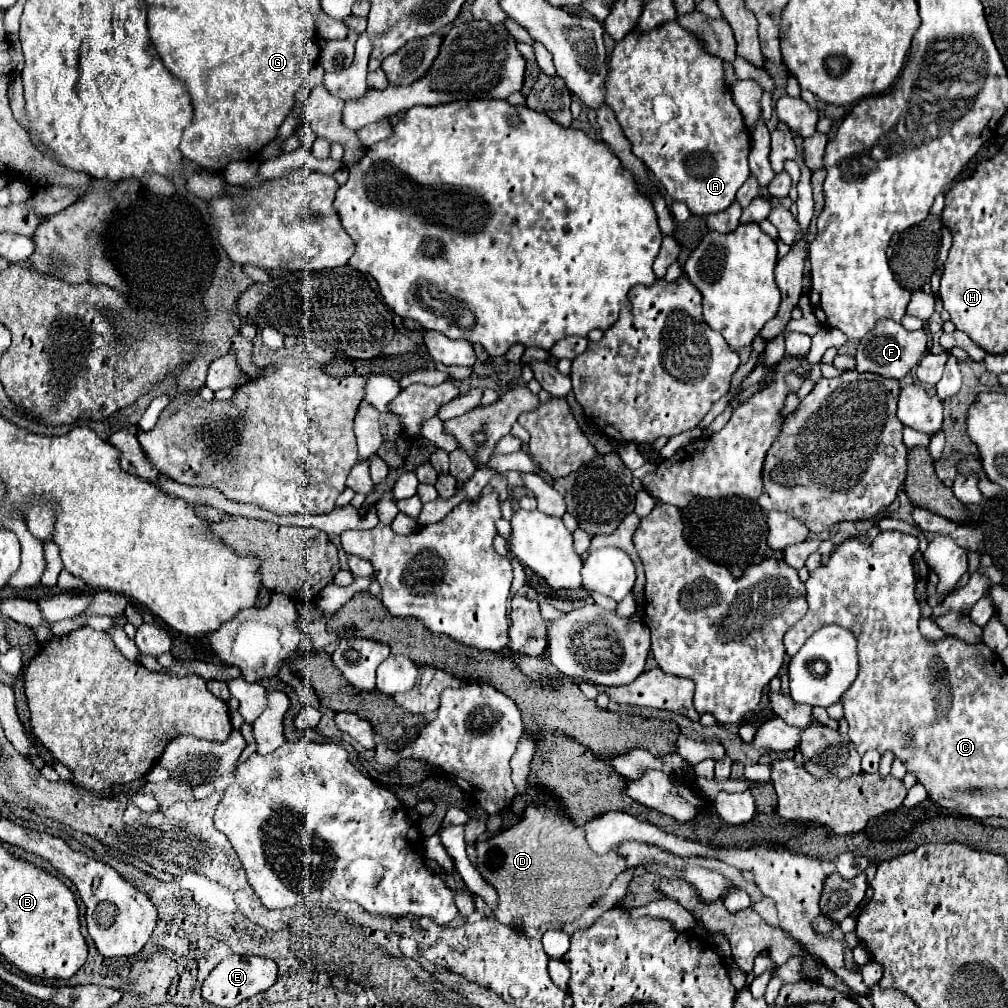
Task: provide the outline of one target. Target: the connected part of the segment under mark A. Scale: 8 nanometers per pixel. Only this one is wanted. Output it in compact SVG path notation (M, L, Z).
M670 21L644 35L630 33L618 41L608 67L606 105L614 109L624 135L632 143L632 153L652 171L674 201L688 203L690 211L702 217L720 213L734 203L736 191L750 175L750 133L724 81L722 59L708 57L698 39L680 27L678 21Z

